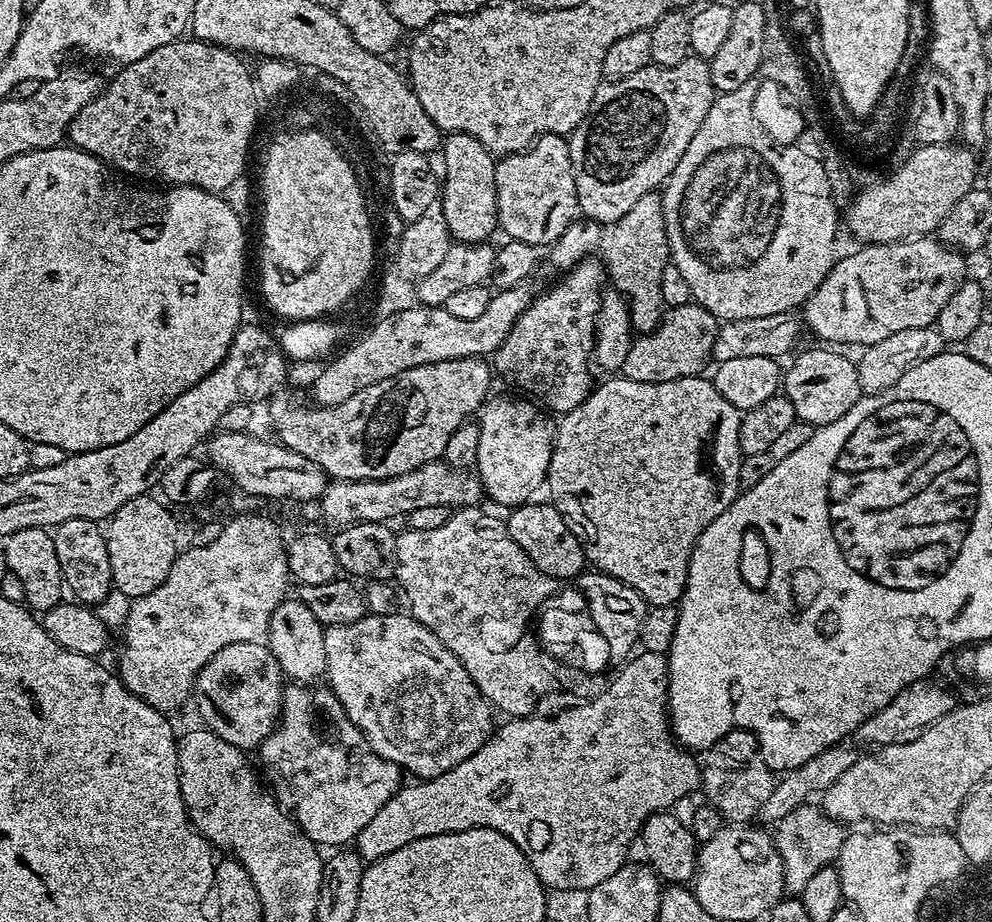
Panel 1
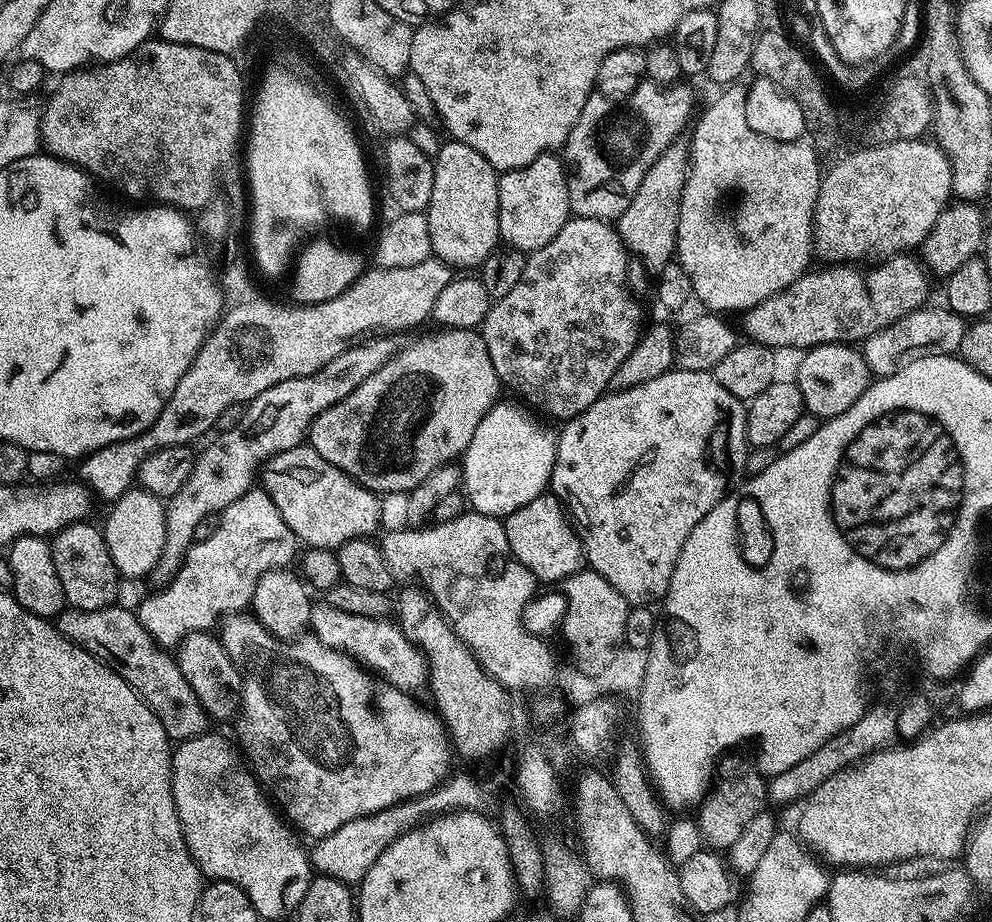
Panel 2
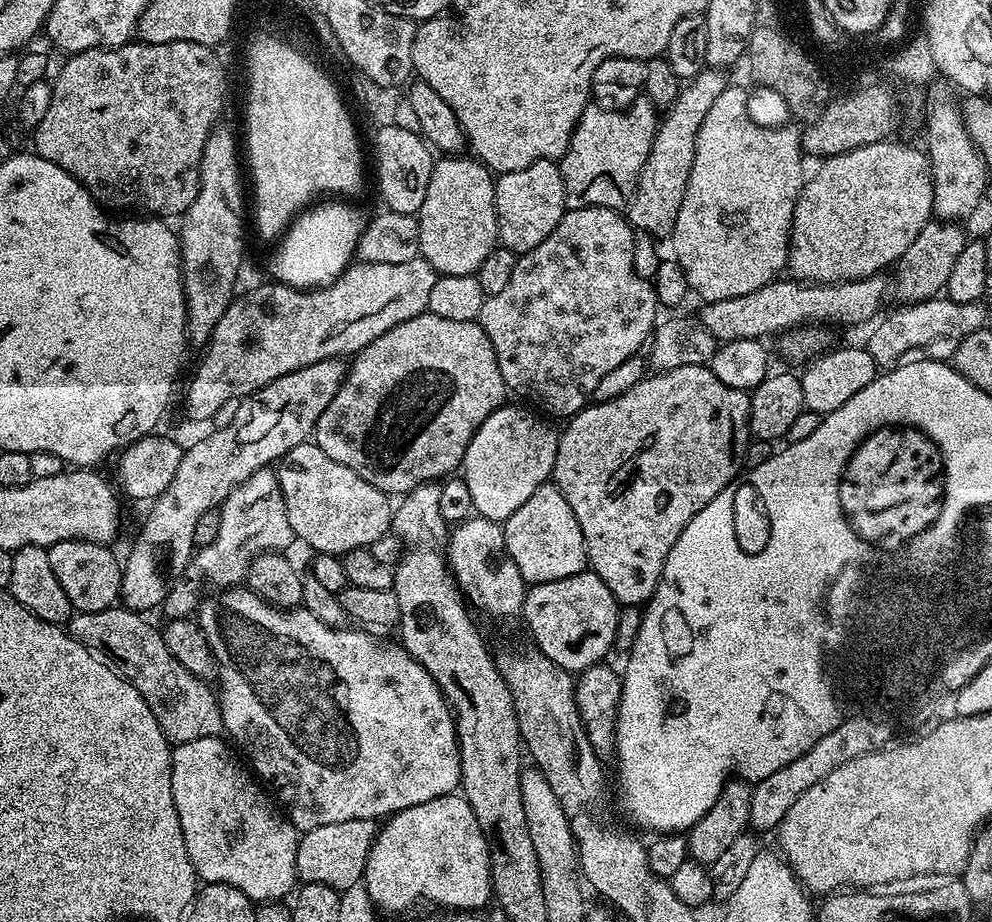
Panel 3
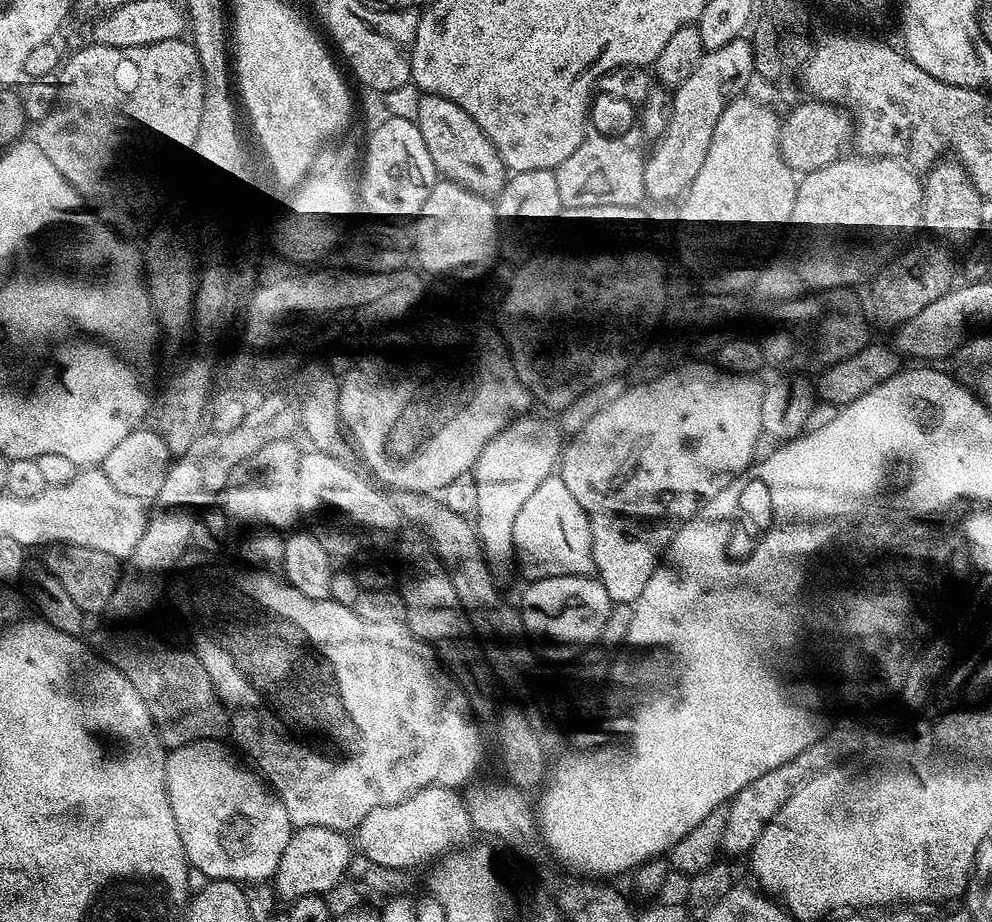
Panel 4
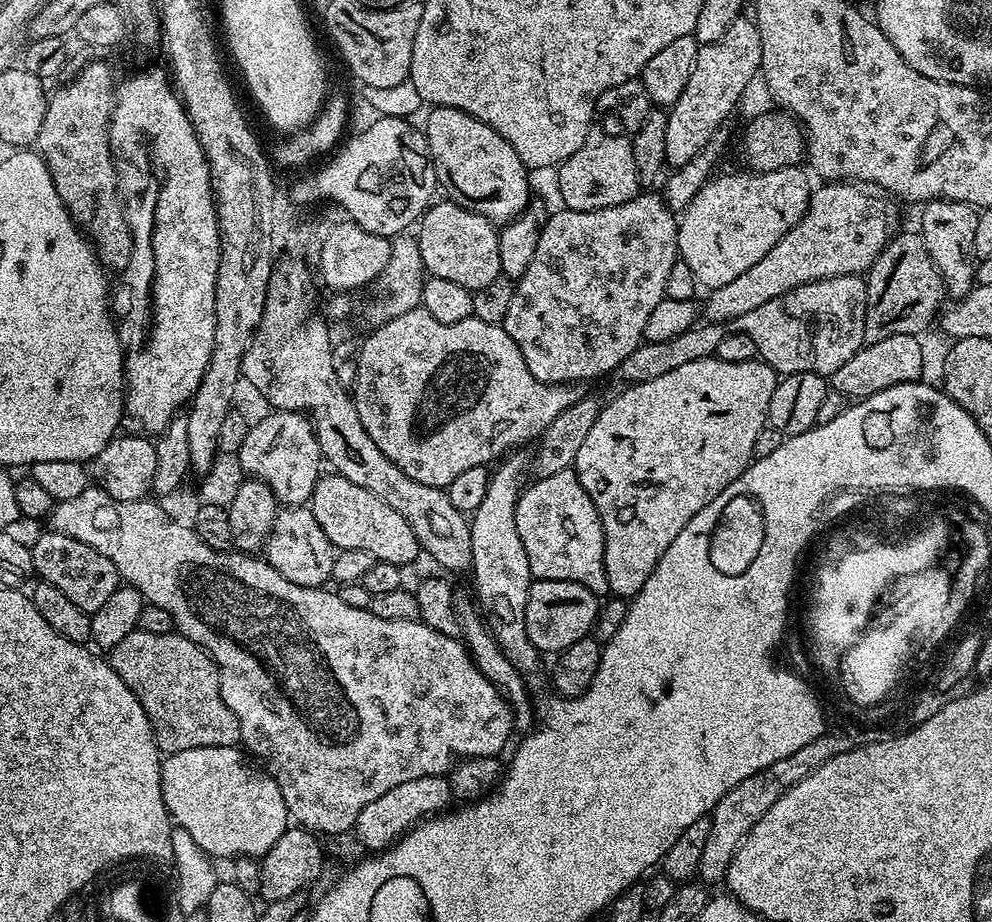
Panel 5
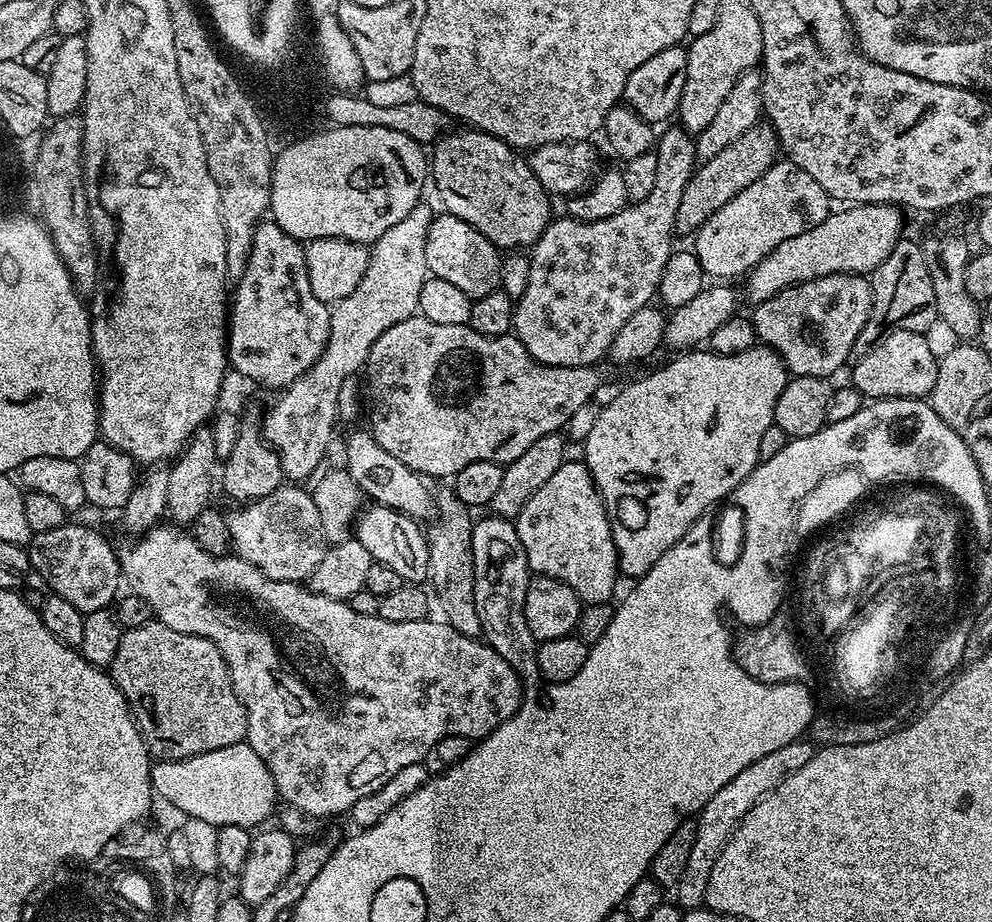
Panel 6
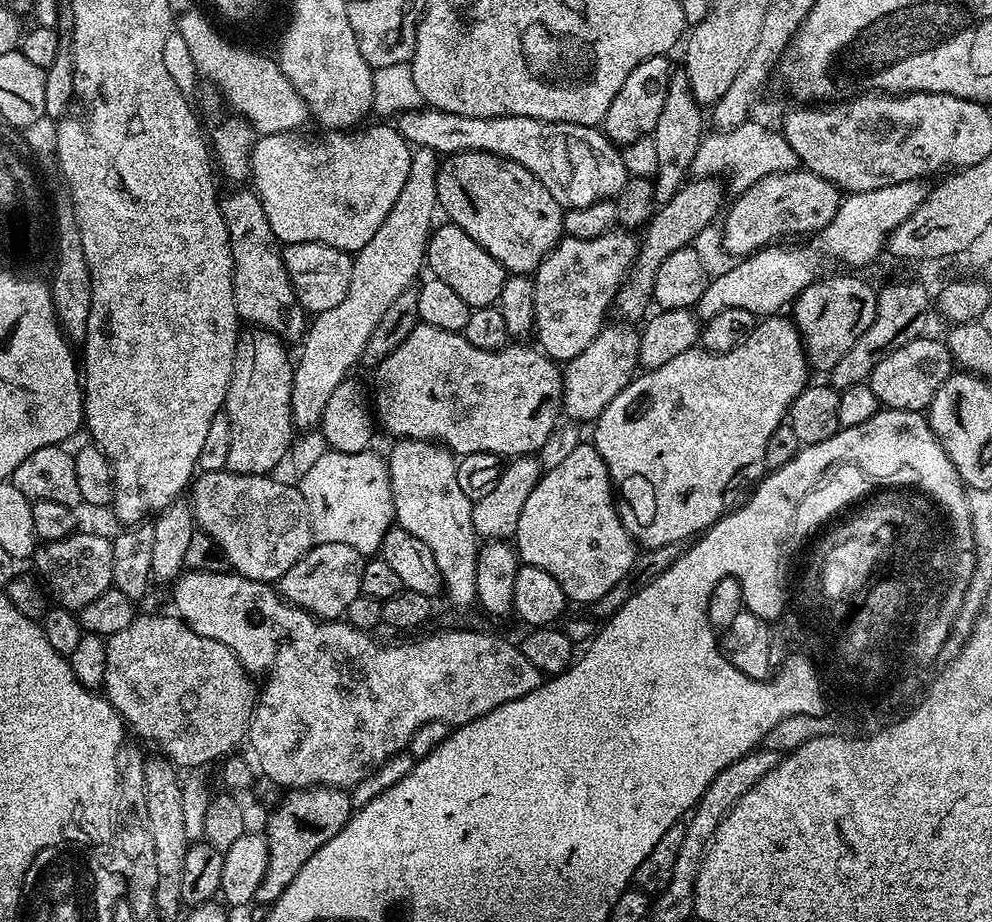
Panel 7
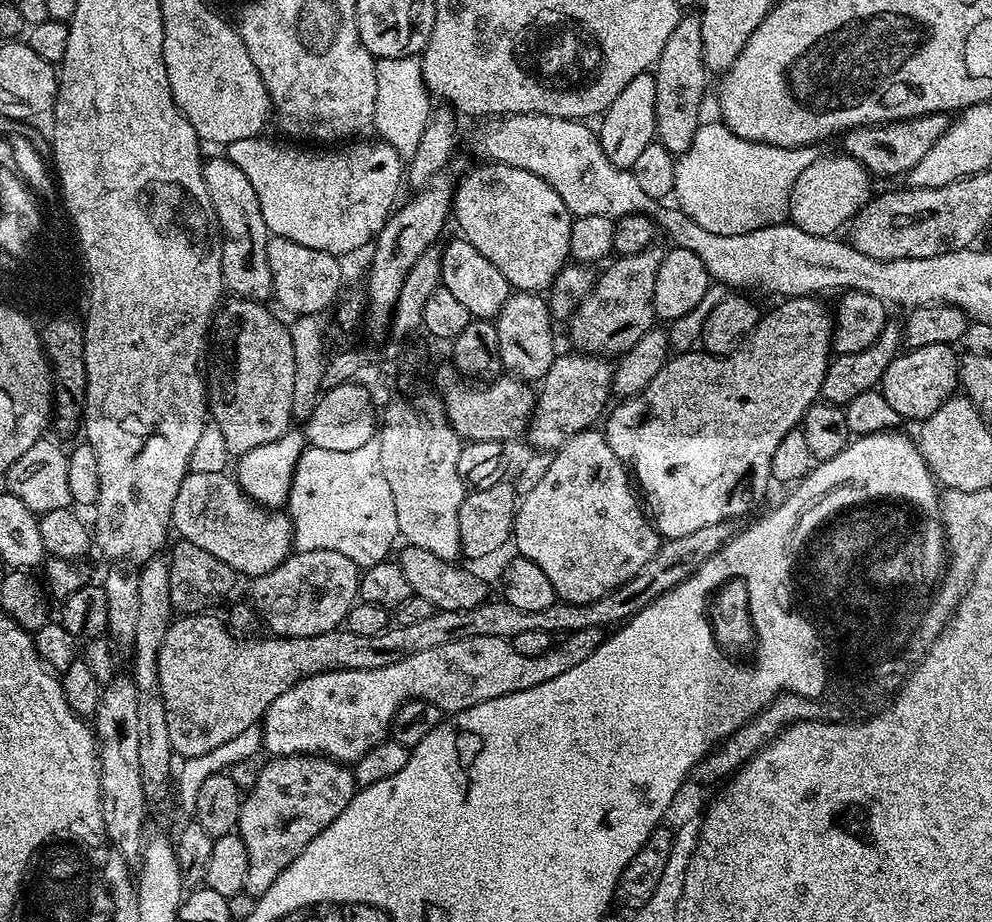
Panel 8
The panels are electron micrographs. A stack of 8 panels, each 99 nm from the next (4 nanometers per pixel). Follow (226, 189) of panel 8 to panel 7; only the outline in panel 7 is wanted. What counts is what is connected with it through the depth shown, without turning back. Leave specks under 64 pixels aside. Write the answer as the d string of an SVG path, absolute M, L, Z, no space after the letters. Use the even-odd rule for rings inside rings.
M247 191L232 192L225 200L223 197L219 201L232 251L232 285L234 286L236 314L245 325L264 328L285 342L299 341L306 331L305 310L303 306L296 303L296 291L293 290L290 278L286 274L284 253L276 236L270 230L270 222L266 222L266 210L262 210L262 202L256 197L255 191Z

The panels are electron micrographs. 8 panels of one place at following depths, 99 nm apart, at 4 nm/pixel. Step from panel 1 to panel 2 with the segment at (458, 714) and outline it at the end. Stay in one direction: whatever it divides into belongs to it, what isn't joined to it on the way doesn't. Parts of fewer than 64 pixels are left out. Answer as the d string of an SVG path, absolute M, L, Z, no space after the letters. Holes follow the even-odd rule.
M327 602L313 603L310 614L310 628L315 639L321 640L328 648L335 652L343 653L351 657L356 664L365 669L377 672L380 676L388 679L391 687L398 688L407 694L415 693L415 688L420 688L429 683L430 667L425 659L424 653L413 641L409 640L407 634L400 629L399 623L385 618L379 621L370 618L362 618L354 614L346 614L343 610L334 610Z

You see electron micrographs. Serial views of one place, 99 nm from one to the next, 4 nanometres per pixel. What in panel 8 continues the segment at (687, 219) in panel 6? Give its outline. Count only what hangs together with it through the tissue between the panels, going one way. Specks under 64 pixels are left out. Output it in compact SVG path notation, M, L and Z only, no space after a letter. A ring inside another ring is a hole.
M659 246L648 248L633 256L613 259L604 273L595 277L588 297L582 301L570 317L568 332L577 349L585 354L603 354L616 358L629 352L657 323L654 310L654 278L658 278L658 266L665 249Z

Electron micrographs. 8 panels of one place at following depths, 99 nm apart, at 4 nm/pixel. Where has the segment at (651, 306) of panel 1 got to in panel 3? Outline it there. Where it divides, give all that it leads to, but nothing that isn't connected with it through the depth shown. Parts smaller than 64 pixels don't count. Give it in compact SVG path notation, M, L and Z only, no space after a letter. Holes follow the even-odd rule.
M720 70L699 72L692 81L680 89L680 97L667 109L668 116L659 121L654 146L646 158L646 166L640 171L636 194L626 208L626 219L637 233L649 232L652 236L667 237L676 225L678 210L686 194L690 170L694 166L696 143L706 114L724 93L726 81Z

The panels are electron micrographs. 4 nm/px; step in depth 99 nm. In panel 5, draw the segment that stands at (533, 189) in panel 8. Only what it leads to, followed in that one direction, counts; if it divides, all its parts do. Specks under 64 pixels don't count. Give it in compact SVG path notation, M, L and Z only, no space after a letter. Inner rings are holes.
M433 107L425 118L422 131L428 139L428 156L436 171L437 185L453 204L474 214L482 214L497 226L503 226L522 215L530 203L529 169L514 154L514 146L502 138L486 122L478 122L470 114L453 108Z

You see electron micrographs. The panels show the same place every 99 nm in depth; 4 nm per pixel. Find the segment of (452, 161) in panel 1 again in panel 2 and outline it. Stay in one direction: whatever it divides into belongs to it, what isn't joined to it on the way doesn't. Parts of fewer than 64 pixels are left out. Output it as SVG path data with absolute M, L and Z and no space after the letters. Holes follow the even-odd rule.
M451 138L445 141L445 144L434 152L434 190L430 190L430 202L426 209L432 235L432 250L435 259L444 261L453 269L472 270L483 264L485 258L501 243L498 222L498 173L490 166L490 162L486 162L486 158L482 158L482 154L478 154L478 150L466 146L466 142Z

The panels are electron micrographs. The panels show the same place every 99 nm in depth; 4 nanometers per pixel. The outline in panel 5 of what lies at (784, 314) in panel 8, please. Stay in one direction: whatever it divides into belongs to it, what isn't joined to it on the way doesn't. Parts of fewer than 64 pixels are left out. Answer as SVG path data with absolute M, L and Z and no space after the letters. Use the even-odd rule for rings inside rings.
M707 356L698 362L686 362L686 366L678 366L678 370L670 370L670 374L662 374L662 378L654 378L650 382L628 386L620 397L614 398L613 401L601 407L594 426L590 426L590 434L586 434L586 438L578 450L574 471L582 490L586 490L586 494L590 494L590 502L594 502L594 506L598 510L598 518L602 522L606 582L608 592L613 597L631 598L640 593L646 578L650 578L654 566L660 561L662 554L666 554L670 542L674 542L674 538L678 538L678 534L682 534L686 522L690 522L690 518L694 518L694 514L698 514L698 510L702 510L702 506L714 502L714 498L718 498L718 494L722 494L722 490L726 490L726 486L730 486L730 482L734 482L746 471L754 459L752 454L754 441L768 424L768 407L770 398L774 398L777 383L778 373L759 358L746 362L722 362L715 356Z

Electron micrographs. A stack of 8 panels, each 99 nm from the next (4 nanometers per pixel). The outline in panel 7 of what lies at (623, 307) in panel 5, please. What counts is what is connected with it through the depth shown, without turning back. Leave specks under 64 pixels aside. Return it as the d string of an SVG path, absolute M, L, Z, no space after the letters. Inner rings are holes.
M682 70L673 71L668 89L666 102L662 106L662 115L658 118L658 126L654 126L652 137L658 153L658 170L654 177L656 195L661 201L668 200L689 179L694 154L698 154L698 146L704 140L706 116L702 113L702 106L694 98L690 90L690 82ZM613 230L594 238L564 236L546 254L531 277L535 343L545 356L557 362L570 361L605 327L604 319L608 312L610 316L616 295L640 253L641 241L632 236L628 230Z

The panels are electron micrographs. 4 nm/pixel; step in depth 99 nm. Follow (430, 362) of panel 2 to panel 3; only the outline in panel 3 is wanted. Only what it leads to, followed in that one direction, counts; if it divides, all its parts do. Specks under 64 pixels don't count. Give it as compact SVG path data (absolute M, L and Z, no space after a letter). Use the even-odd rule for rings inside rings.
M425 310L419 316L410 318L398 326L386 330L386 334L374 338L374 342L367 344L361 352L355 353L352 362L353 364L350 364L347 369L338 394L334 394L330 406L326 406L326 410L316 423L314 442L326 455L334 458L334 462L354 470L354 474L358 474L363 480L370 482L370 486L374 486L379 492L385 494L393 494L392 492L403 494L414 490L420 484L431 484L455 473L464 463L467 446L474 438L475 432L479 430L487 416L503 405L506 400L504 398L504 396L506 397L504 379L498 370L498 358L494 352L494 346L486 334L486 330L475 320L453 322L450 318L438 318L438 314Z

